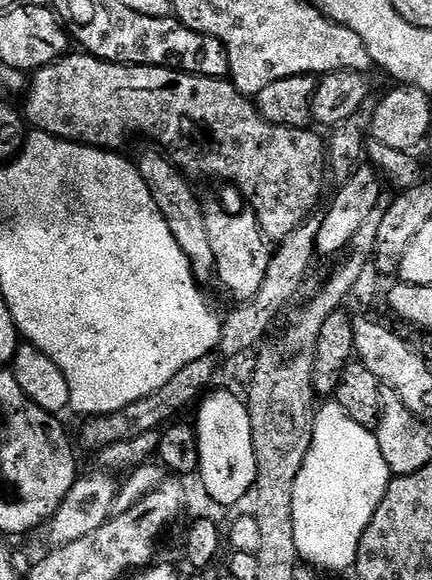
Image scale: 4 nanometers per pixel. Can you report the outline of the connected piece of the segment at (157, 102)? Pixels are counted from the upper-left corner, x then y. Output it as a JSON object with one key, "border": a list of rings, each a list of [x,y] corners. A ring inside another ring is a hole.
{"border":[[[72,51],[63,57],[59,57],[52,65],[35,70],[27,82],[27,93],[28,98],[25,99],[24,105],[22,104],[22,113],[27,124],[33,130],[48,133],[51,137],[59,137],[61,141],[75,141],[82,145],[90,145],[94,149],[107,149],[109,151],[123,150],[122,147],[127,143],[128,136],[131,133],[141,133],[144,137],[153,137],[154,140],[161,141],[165,145],[163,148],[166,150],[172,164],[189,178],[197,179],[196,177],[201,177],[202,180],[208,181],[211,177],[217,177],[220,181],[229,181],[230,184],[236,185],[237,191],[248,200],[247,208],[255,213],[260,224],[260,230],[264,232],[265,238],[269,242],[279,243],[284,241],[303,221],[307,221],[309,217],[317,212],[316,204],[319,203],[320,196],[324,193],[324,173],[326,177],[325,138],[312,133],[311,128],[291,129],[290,127],[278,127],[274,123],[262,119],[260,110],[245,94],[237,91],[231,80],[218,77],[199,77],[193,73],[183,73],[177,69],[167,69],[157,65],[119,65],[113,61],[99,61],[90,53]]]}

